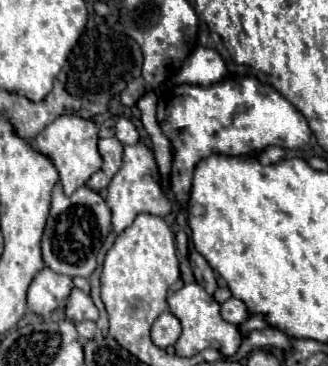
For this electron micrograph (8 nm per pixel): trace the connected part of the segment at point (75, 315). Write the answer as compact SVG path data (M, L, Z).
M74 288L70 292L70 296L66 298L66 310L64 312L72 322L82 322L82 320L94 320L96 322L98 320L98 308L94 306L92 298L78 288Z

